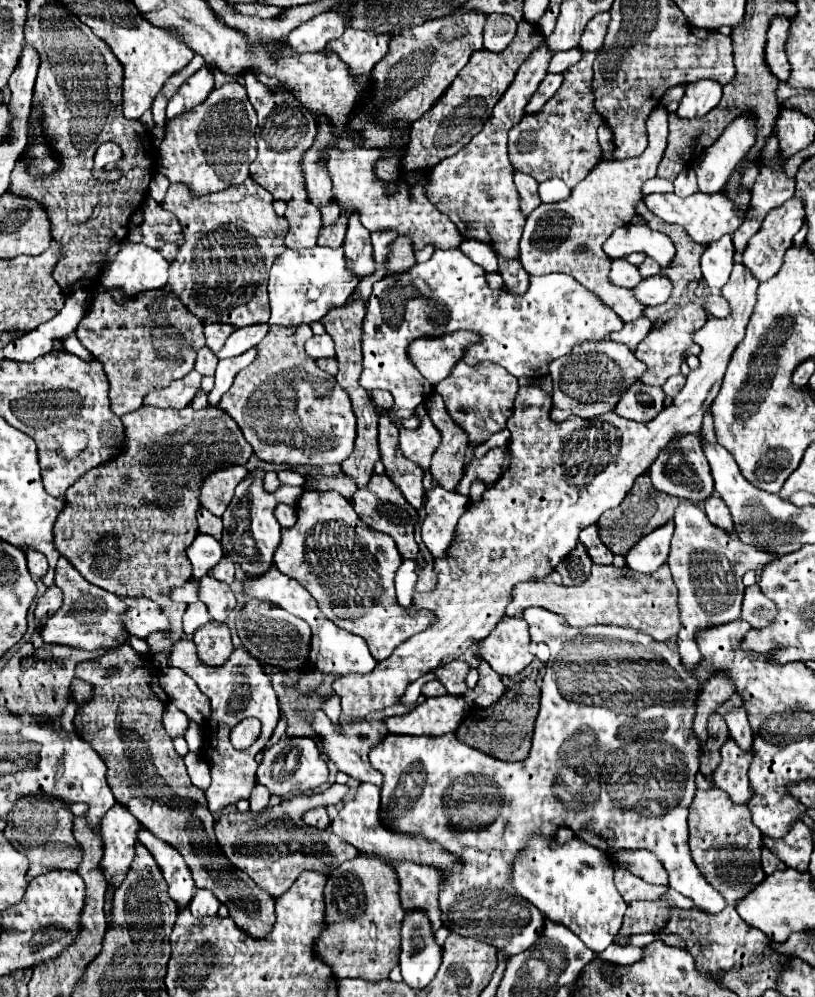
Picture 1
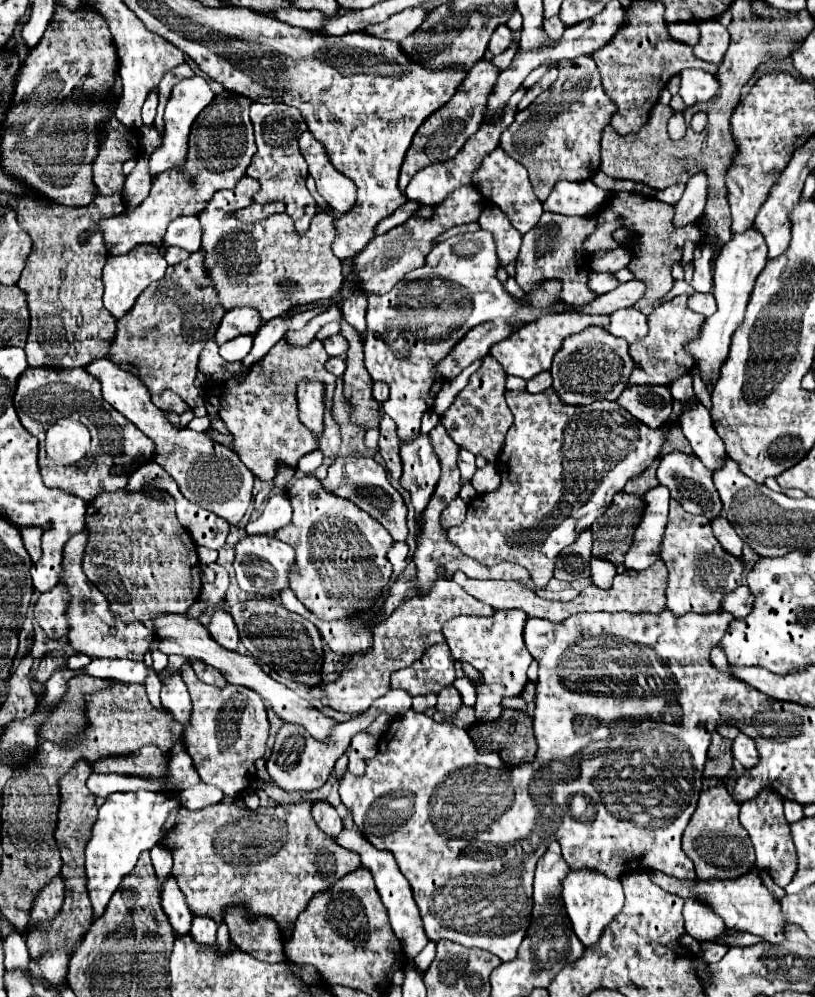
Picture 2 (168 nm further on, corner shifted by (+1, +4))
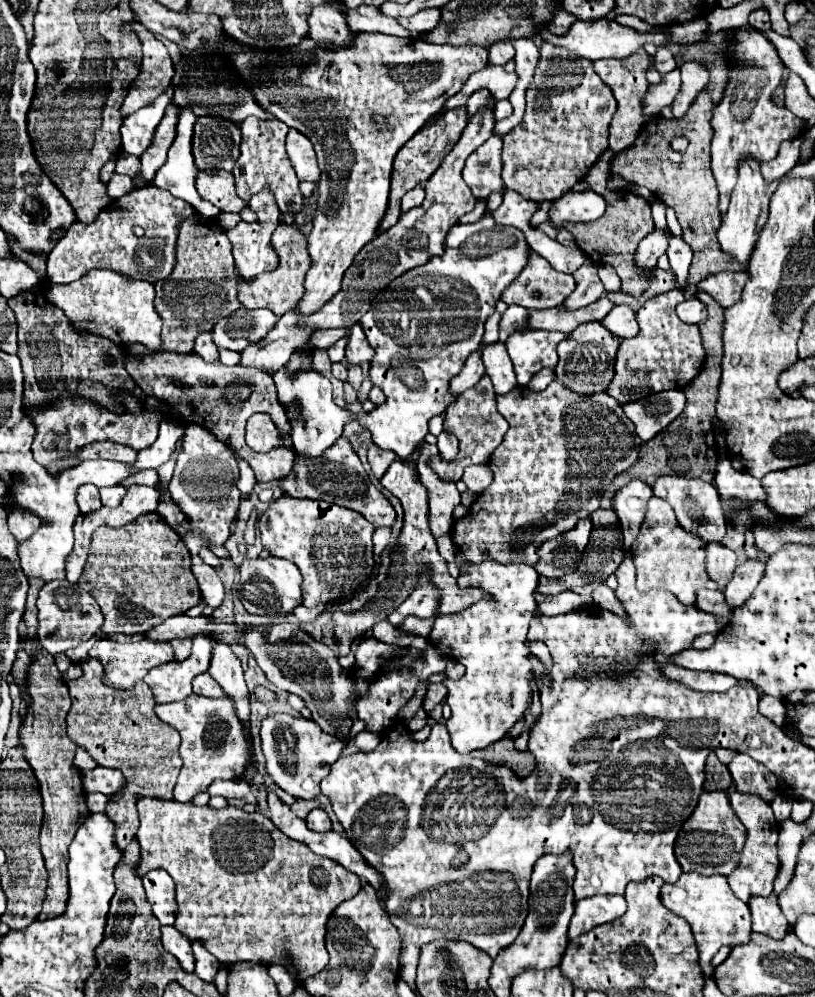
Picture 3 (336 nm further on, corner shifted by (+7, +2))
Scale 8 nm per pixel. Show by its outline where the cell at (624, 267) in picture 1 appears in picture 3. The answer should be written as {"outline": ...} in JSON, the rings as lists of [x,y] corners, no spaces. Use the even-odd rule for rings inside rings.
{"outline":[[[587,259],[587,261],[573,273],[573,277],[575,277],[577,287],[575,287],[575,291],[567,297],[567,301],[563,303],[567,309],[577,309],[577,307],[589,305],[589,303],[593,303],[595,299],[599,299],[599,297],[605,293],[603,283],[601,283],[601,279],[599,279],[599,275],[597,275],[597,265],[595,265],[591,259]]]}

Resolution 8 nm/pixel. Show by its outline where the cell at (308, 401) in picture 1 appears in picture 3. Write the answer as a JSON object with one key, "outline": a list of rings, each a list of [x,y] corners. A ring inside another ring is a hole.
{"outline":[[[255,413],[247,421],[247,445],[253,451],[267,453],[279,445],[291,445],[291,437],[283,437],[267,413]]]}

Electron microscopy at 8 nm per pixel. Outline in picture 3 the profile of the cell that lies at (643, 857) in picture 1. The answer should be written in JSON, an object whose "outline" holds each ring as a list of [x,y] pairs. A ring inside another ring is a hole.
{"outline":[[[683,873],[677,883],[665,883],[661,889],[661,901],[667,909],[683,917],[697,941],[699,949],[699,961],[703,975],[713,975],[713,965],[711,959],[723,945],[745,945],[751,939],[751,911],[749,905],[739,901],[733,893],[731,887],[727,885],[727,879],[723,875],[699,875],[699,873]]]}

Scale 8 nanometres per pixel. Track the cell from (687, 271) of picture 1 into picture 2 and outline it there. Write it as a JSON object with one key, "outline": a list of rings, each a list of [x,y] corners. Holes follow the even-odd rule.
{"outline":[[[617,193],[609,205],[601,211],[597,217],[597,229],[593,235],[589,235],[583,243],[583,249],[587,253],[595,253],[599,249],[603,251],[613,251],[621,247],[613,239],[613,231],[619,227],[625,227],[633,231],[635,241],[629,247],[631,249],[631,261],[629,261],[629,271],[633,271],[633,279],[645,283],[645,293],[641,299],[655,303],[659,301],[671,287],[673,287],[673,277],[671,277],[671,265],[679,263],[682,258],[683,243],[685,241],[695,241],[699,243],[701,233],[697,231],[697,225],[691,224],[685,227],[673,227],[673,205],[665,205],[649,195],[639,195],[639,193]]]}

